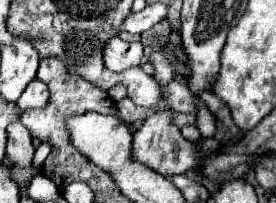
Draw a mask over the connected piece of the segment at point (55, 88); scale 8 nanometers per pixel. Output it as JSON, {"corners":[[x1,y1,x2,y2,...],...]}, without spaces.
{"corners":[[45,57,45,59,41,59,39,71,37,71,37,79,43,81,49,87,51,99,49,99,47,107,43,107,43,109,27,109,27,111,23,111,21,113,21,121,31,131,33,137,37,137,39,141,47,141,47,143,53,145,53,153,49,157,51,167,49,167,49,173,45,173,49,179,53,179,57,183,65,183,65,181,77,179,77,175,79,175,79,169,75,169,73,173,53,173,53,171,57,171,55,165,67,165,69,157,83,159,81,153,69,141,67,119,71,117,71,113,73,115,83,115,87,111,95,111,95,113,103,113,103,115,113,115,113,117,117,117,121,123,125,123,135,133,135,127,129,121,125,121,125,119,119,117,119,111,117,111,113,99,103,89,99,89,95,83,91,83,91,81,87,81,87,79,75,75,75,73,69,73,67,67,65,67,65,63,59,61,57,57]]}

